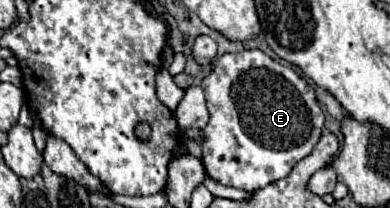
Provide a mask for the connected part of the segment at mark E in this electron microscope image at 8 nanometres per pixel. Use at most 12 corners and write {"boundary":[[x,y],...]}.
{"boundary":[[262,50],[202,80],[202,164],[246,192],[320,140],[314,88]]}

